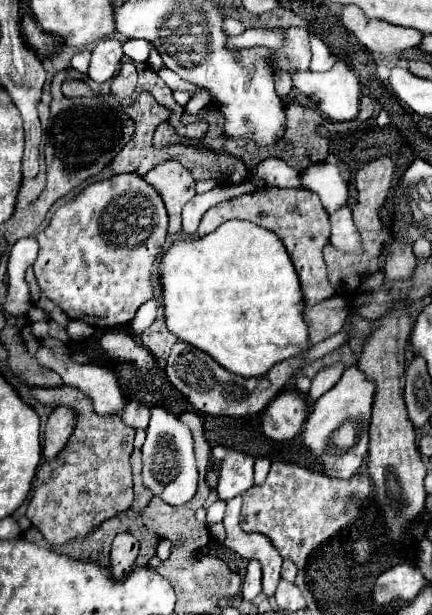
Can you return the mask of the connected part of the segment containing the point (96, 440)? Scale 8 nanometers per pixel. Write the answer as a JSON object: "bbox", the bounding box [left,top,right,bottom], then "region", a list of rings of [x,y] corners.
{"bbox":[27,387,135,545],"region":[[[75,387],[51,389],[49,399],[63,403],[77,413],[73,435],[55,461],[45,461],[33,483],[27,517],[43,533],[49,545],[63,545],[71,539],[85,539],[103,521],[127,511],[133,503],[133,481],[129,457],[133,451],[135,429],[127,427],[119,415],[99,417],[91,409],[91,401]]]}

